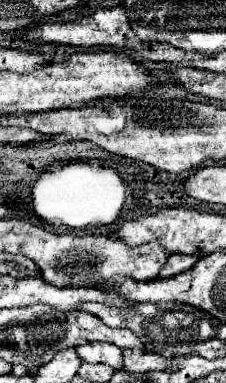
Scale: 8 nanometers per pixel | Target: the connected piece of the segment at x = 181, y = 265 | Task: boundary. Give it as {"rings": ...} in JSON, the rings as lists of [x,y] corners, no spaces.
{"rings":[[[171,254],[167,258],[167,262],[163,264],[163,268],[159,270],[157,278],[173,278],[173,276],[177,276],[177,274],[193,268],[197,260],[197,256],[193,256],[193,254],[189,254],[189,256],[187,254]]]}

